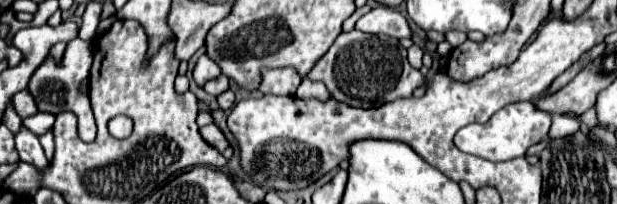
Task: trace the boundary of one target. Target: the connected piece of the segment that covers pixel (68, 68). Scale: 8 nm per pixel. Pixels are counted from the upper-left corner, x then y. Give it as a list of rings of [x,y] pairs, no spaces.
[[[83,41],[67,43],[61,67],[57,67],[53,57],[49,57],[49,61],[43,63],[35,71],[35,75],[31,77],[29,91],[33,93],[39,111],[49,111],[49,113],[55,113],[55,115],[61,113],[61,111],[73,111],[77,115],[77,119],[79,119],[79,137],[89,143],[89,141],[95,139],[97,129],[95,129],[95,119],[93,119],[89,97],[79,93],[79,83],[89,75],[89,69],[91,69],[91,63],[93,63],[93,51],[91,51],[91,47],[83,47],[83,45],[85,45]]]

